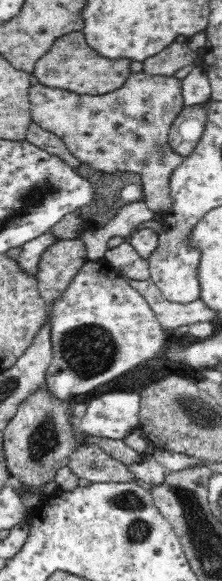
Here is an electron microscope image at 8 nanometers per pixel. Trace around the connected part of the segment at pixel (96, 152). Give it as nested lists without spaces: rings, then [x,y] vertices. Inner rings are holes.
[[[142,71],[131,72],[119,89],[103,95],[79,94],[38,83],[31,86],[29,99],[32,106],[32,121],[39,127],[55,133],[81,164],[86,163],[93,169],[99,169],[105,173],[121,171],[139,174],[144,187],[144,201],[147,202],[151,211],[161,214],[171,208],[169,181],[173,171],[184,159],[171,150],[168,141],[172,123],[183,109],[182,93],[182,80],[174,76],[149,75]]]

